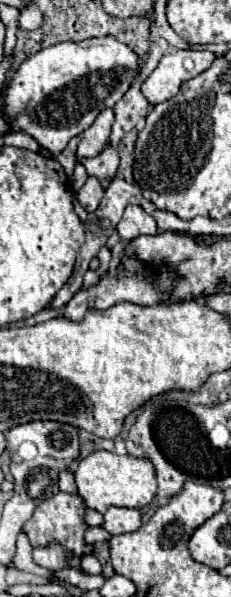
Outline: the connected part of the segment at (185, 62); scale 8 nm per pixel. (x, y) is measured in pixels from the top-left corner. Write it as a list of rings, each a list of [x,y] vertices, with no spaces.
[[[179,49],[161,57],[155,71],[141,85],[141,93],[151,105],[169,101],[179,93],[179,85],[211,67],[215,55],[209,51]]]

